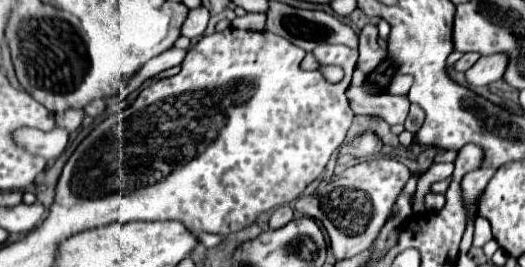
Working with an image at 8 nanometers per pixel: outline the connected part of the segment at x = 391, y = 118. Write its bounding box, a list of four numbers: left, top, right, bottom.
[346,86,410,126]

